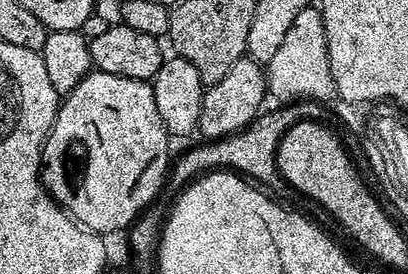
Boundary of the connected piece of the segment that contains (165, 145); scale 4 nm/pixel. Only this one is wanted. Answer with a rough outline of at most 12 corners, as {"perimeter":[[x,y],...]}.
{"perimeter":[[150,81],[61,98],[42,184],[91,233],[129,230],[172,164]]}

